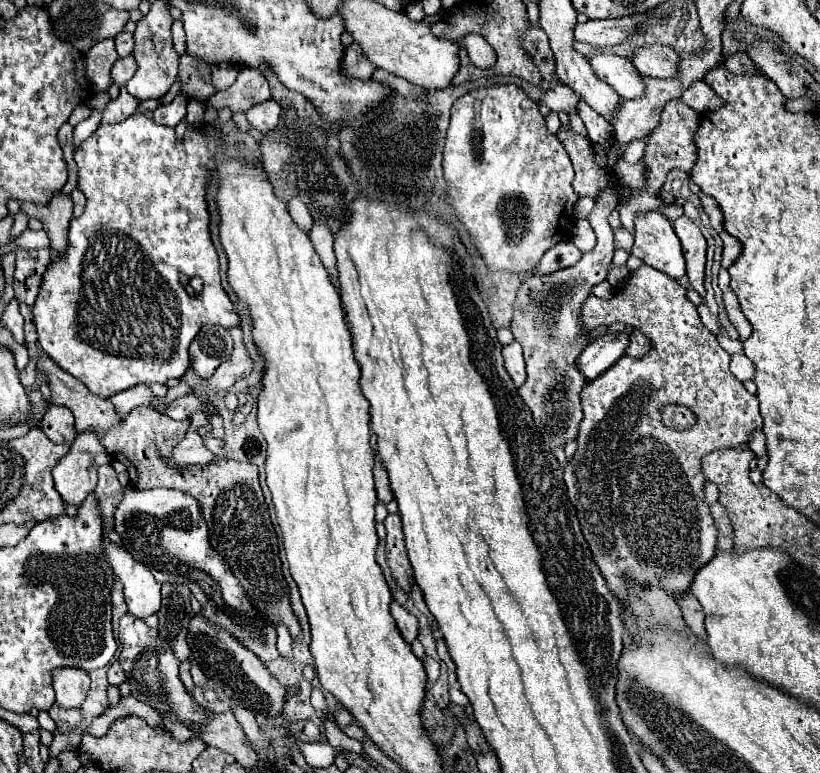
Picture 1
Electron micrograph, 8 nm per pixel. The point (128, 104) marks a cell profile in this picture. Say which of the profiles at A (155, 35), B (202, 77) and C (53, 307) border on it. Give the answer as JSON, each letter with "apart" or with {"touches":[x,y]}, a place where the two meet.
{"A":{"touches":[131,94]},"B":"apart","C":{"touches":[118,122]}}

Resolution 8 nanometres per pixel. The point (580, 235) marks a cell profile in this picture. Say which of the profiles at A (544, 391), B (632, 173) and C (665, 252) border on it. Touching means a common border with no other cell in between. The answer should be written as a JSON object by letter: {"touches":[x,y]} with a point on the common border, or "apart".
{"A":{"touches":[595,233]},"B":"apart","C":"apart"}

